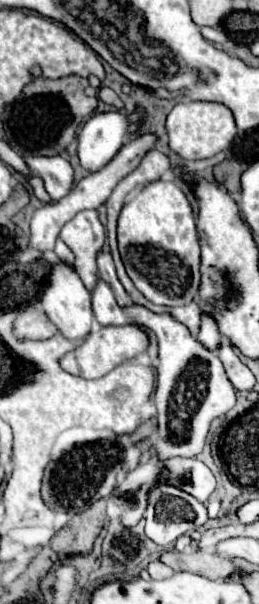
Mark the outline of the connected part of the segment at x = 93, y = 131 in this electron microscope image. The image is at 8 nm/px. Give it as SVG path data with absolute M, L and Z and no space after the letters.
M103 112L91 116L79 132L79 162L85 170L97 172L119 152L129 140L129 132L137 128L141 112L131 116L121 112Z

